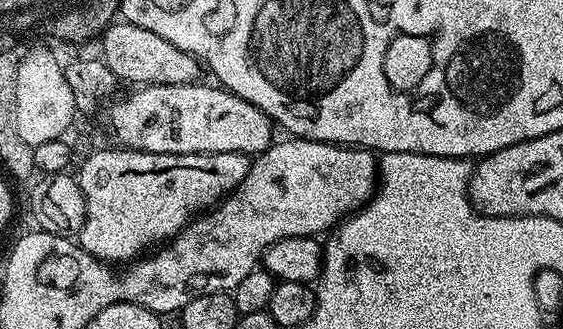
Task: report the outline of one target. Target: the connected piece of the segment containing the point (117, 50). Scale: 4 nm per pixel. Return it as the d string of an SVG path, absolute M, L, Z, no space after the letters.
M115 20L102 31L102 37L101 60L115 73L120 83L135 82L131 84L160 86L200 81L201 63L189 52L181 52L181 48L169 44L169 40L157 36L157 32L149 32L149 28L137 28L137 24Z

